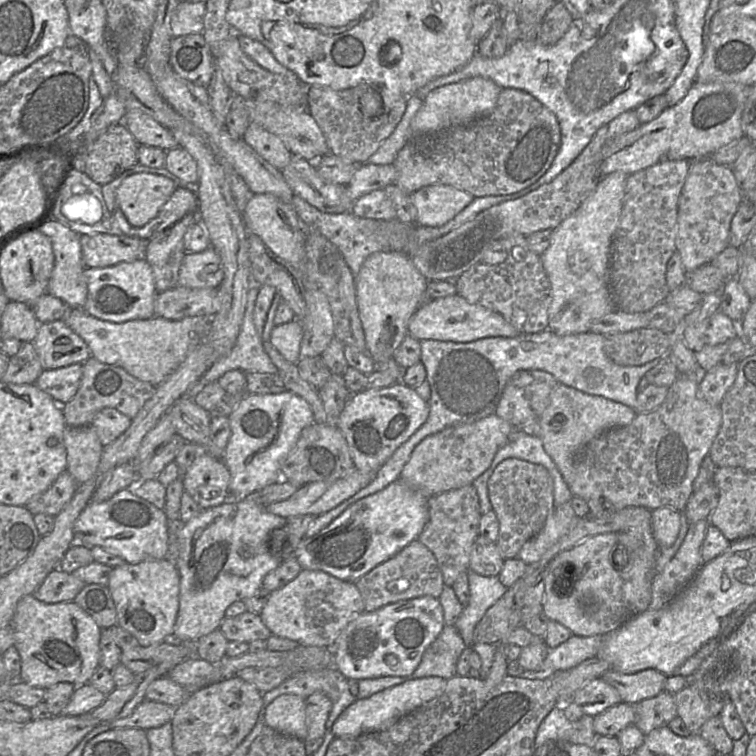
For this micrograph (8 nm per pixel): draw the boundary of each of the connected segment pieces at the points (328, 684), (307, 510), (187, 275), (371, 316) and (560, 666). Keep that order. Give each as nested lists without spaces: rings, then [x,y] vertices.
[[[334,665],[316,670],[301,671],[286,679],[274,689],[263,693],[263,705],[261,709],[267,708],[275,698],[283,694],[292,694],[306,699],[315,692],[322,692],[332,702],[330,714],[326,722],[326,729],[331,731],[331,727],[336,719],[356,700],[356,696],[353,696],[350,691],[350,681]]]
[[[355,468],[346,476],[332,481],[314,482],[303,486],[288,499],[271,503],[265,509],[277,516],[319,516],[335,508],[371,483],[375,473],[364,473]]]
[[[213,247],[200,253],[186,253],[181,263],[177,286],[182,288],[217,288],[224,277],[220,255]]]
[[[376,252],[363,262],[358,274],[354,276],[356,302],[359,317],[365,334],[366,350],[376,364],[393,359],[395,350],[408,335],[408,323],[411,316],[422,304],[428,280],[424,278],[403,252]]]
[[[571,635],[564,643],[549,650],[540,670],[524,671],[519,677],[542,679],[551,677],[595,657],[602,645],[603,636]]]

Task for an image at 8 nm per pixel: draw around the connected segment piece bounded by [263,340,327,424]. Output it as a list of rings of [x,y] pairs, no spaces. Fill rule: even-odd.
[[[269,340],[263,341],[263,348],[278,369],[278,375],[284,382],[285,390],[302,397],[309,403],[315,423],[327,424],[327,414],[319,391],[300,377],[297,365],[286,361]]]

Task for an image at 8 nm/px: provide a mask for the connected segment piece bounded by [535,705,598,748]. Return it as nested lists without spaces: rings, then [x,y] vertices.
[[[557,705],[540,723],[535,735],[535,747],[546,741],[567,741],[592,747],[598,737],[593,729],[593,720],[594,717],[584,715],[578,721],[569,721],[564,715],[562,705]]]

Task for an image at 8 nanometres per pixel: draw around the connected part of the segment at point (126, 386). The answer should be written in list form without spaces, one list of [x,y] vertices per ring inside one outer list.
[[[92,356],[84,363],[79,364],[82,364],[82,377],[79,388],[69,402],[60,404],[67,426],[89,426],[95,415],[104,408],[114,408],[132,420],[156,391],[156,387],[148,382],[135,378],[122,367],[104,364]]]

